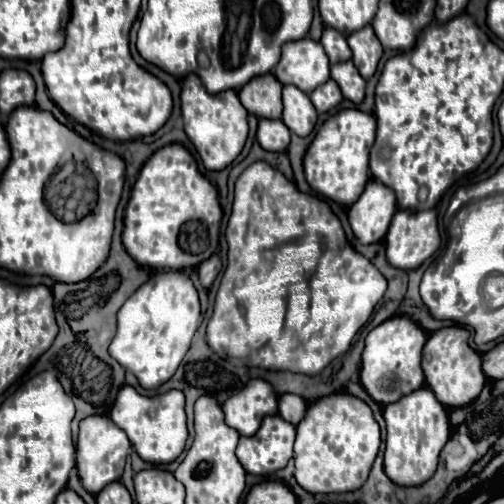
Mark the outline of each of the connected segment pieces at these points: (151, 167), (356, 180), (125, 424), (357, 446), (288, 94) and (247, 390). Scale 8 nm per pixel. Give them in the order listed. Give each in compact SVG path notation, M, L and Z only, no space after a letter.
M167 145L143 165L125 209L123 245L141 267L187 269L209 259L219 247L221 205L217 189L199 173L197 161L183 145Z
M343 109L329 117L305 153L305 179L323 197L349 207L359 199L369 175L369 151L375 143L375 117L357 109Z
M123 385L111 409L111 419L117 427L121 427L127 433L137 455L143 461L153 465L175 461L183 453L189 437L187 415L185 415L185 395L177 389L165 395L145 397L145 395L139 395L131 385Z
M349 393L327 395L309 405L307 415L297 425L295 479L309 493L355 491L367 481L379 445L379 425L365 401Z
M295 85L283 87L283 123L299 137L307 137L315 123L317 123L317 111L311 103L311 99L299 91Z
M251 379L237 395L223 403L225 423L241 435L255 435L265 415L277 413L277 393L271 383Z

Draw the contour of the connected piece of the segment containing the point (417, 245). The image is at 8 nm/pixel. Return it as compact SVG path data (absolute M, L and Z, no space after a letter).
M399 209L391 221L391 227L385 237L387 243L387 261L397 269L417 269L423 265L425 259L429 259L441 245L441 235L437 227L437 213L435 209L429 211L417 211L417 209Z

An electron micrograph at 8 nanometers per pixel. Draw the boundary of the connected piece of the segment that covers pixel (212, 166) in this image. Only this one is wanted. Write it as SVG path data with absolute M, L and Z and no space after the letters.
M191 73L183 79L183 93L181 93L181 113L183 113L183 127L191 143L195 145L197 153L201 155L201 161L205 169L209 171L221 171L227 165L235 161L235 157L241 153L249 125L247 125L247 111L239 103L239 97L235 91L227 91L223 99L219 95L207 93L201 79Z

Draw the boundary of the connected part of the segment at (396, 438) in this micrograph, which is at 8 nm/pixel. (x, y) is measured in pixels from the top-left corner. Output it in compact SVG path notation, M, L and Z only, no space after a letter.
M421 387L399 401L389 403L383 411L387 423L385 439L385 473L387 477L405 487L417 487L429 481L437 469L439 453L449 439L449 417L447 409L435 399L429 387Z

